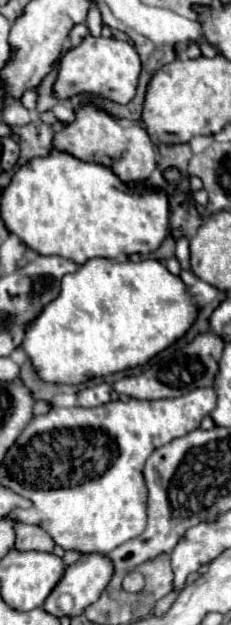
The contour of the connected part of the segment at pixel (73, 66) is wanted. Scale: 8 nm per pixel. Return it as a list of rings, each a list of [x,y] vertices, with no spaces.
[[[85,36],[85,40],[69,50],[59,64],[59,78],[55,82],[55,94],[59,98],[69,98],[73,94],[89,94],[109,98],[117,104],[129,104],[137,92],[141,72],[141,60],[137,50],[129,42],[121,42],[115,38],[93,38]]]

